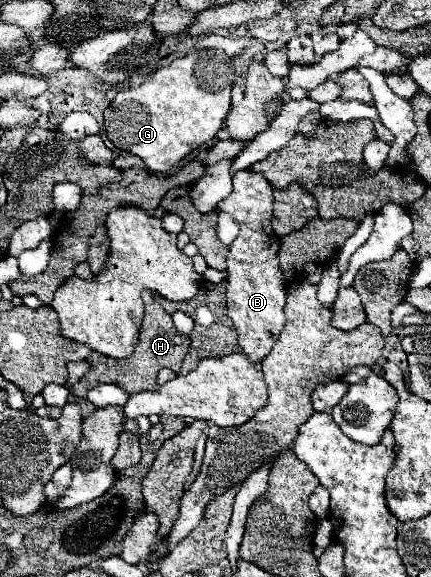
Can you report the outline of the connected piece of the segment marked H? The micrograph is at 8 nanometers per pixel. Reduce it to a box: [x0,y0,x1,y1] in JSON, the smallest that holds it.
[71,291,189,399]

